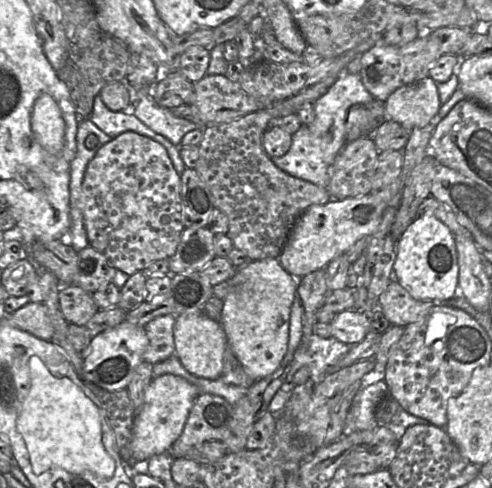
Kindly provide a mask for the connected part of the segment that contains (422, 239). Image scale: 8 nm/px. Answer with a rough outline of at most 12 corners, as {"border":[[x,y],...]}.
{"border":[[432,214],[397,240],[393,273],[415,299],[459,293],[454,234]]}

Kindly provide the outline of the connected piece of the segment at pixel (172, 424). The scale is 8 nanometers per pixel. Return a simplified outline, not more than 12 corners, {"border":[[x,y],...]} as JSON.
{"border":[[177,375],[151,380],[133,420],[135,464],[170,448],[200,394]]}

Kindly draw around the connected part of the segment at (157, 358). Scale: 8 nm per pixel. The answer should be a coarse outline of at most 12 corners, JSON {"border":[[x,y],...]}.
{"border":[[158,316],[143,327],[143,360],[155,364],[175,353],[176,317]]}

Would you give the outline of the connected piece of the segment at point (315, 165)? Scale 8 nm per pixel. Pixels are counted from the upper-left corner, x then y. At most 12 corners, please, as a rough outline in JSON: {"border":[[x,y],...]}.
{"border":[[343,69],[272,162],[327,187],[351,107],[374,97]]}

